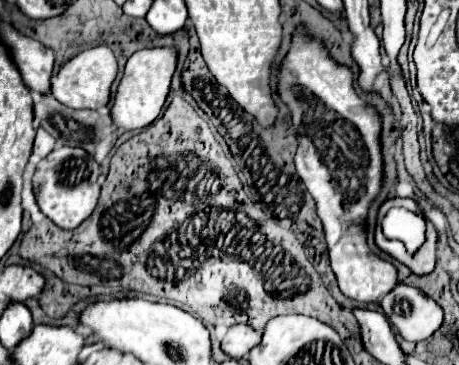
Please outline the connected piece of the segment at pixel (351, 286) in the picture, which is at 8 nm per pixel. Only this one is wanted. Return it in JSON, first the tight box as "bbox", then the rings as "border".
{"bbox":[278,24,442,340],"border":[[[306,24],[294,28],[290,50],[278,72],[278,96],[288,106],[298,150],[296,172],[316,202],[330,252],[330,264],[342,294],[358,302],[380,302],[386,318],[406,340],[426,340],[442,324],[442,308],[422,290],[398,284],[392,262],[376,256],[366,244],[364,222],[374,198],[382,192],[382,116],[356,92],[350,66],[336,62],[322,38],[314,38]]]}

